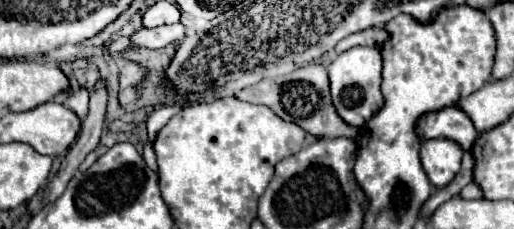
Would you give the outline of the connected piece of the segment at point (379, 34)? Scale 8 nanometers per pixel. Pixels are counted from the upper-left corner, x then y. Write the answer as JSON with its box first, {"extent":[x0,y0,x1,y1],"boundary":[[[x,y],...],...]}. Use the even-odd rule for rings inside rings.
{"extent":[334,28,390,54],"boundary":[[[368,28],[368,30],[350,34],[348,38],[340,40],[340,42],[336,44],[334,52],[336,52],[336,54],[342,54],[344,50],[350,50],[350,48],[354,48],[354,46],[376,46],[376,48],[380,48],[388,38],[390,38],[390,34],[388,34],[384,28]]]}

